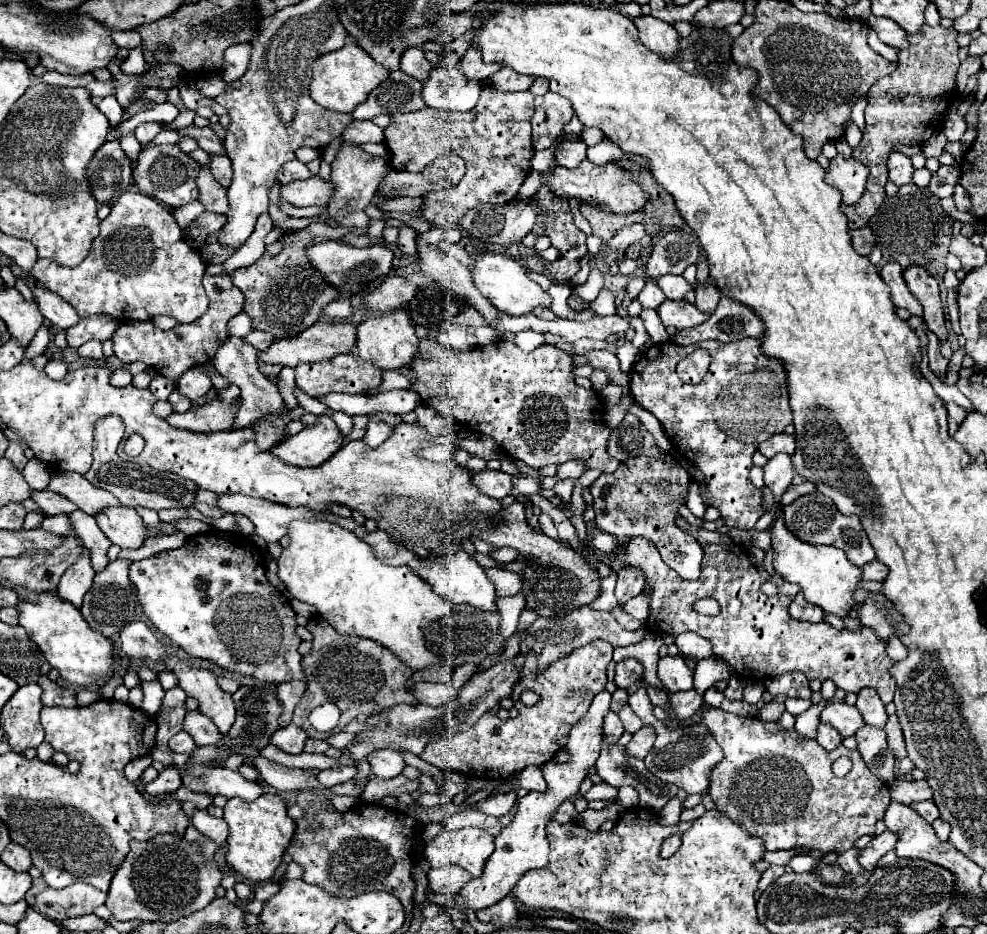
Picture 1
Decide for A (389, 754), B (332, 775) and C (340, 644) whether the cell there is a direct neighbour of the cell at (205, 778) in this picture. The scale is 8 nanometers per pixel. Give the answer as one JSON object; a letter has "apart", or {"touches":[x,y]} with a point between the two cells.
{"A":"apart","B":"apart","C":"apart"}

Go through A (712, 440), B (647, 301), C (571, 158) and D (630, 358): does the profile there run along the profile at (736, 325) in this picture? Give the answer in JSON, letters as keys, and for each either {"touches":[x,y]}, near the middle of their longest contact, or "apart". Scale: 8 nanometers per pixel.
{"A":{"touches":[719,340]},"B":"apart","C":"apart","D":"apart"}

